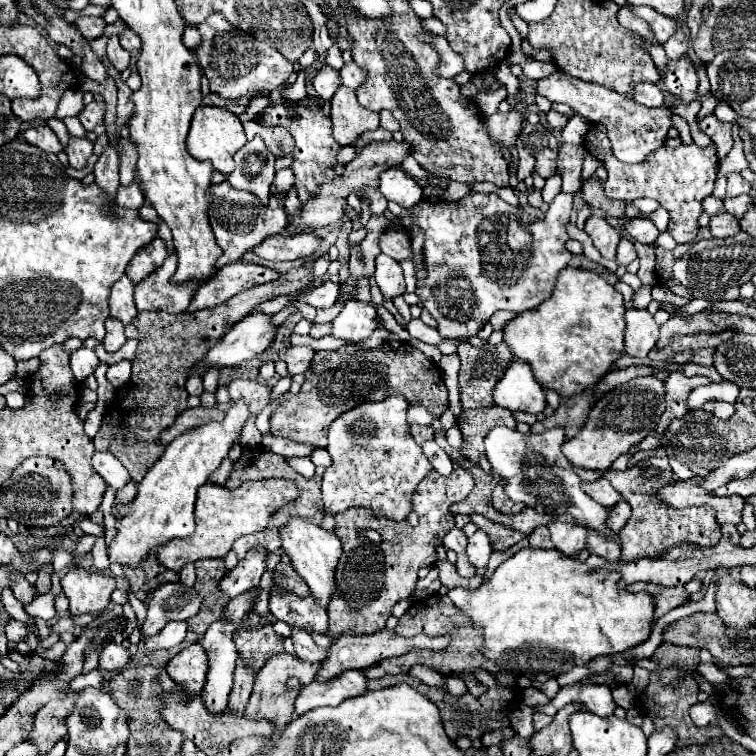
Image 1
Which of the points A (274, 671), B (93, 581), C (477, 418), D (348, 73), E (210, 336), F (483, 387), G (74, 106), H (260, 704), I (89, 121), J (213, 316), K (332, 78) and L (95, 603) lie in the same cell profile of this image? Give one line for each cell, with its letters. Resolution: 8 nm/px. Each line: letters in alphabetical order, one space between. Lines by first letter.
A H
B L
C
D
E J
F
G
I
K

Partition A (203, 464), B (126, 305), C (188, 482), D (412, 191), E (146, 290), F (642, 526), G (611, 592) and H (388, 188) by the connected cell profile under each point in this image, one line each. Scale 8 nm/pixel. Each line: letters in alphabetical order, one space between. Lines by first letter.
A C
B
D H
E
F
G

